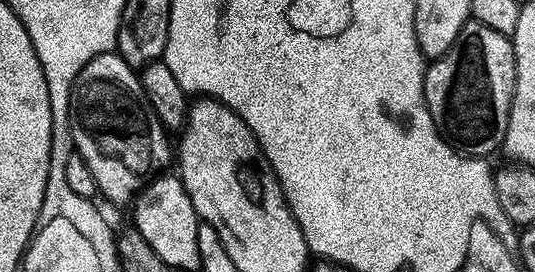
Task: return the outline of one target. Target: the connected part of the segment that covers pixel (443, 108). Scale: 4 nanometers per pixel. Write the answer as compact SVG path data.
M474 19L458 31L454 47L424 71L427 116L434 119L449 145L470 157L487 158L503 146L515 90L516 53L511 40Z

